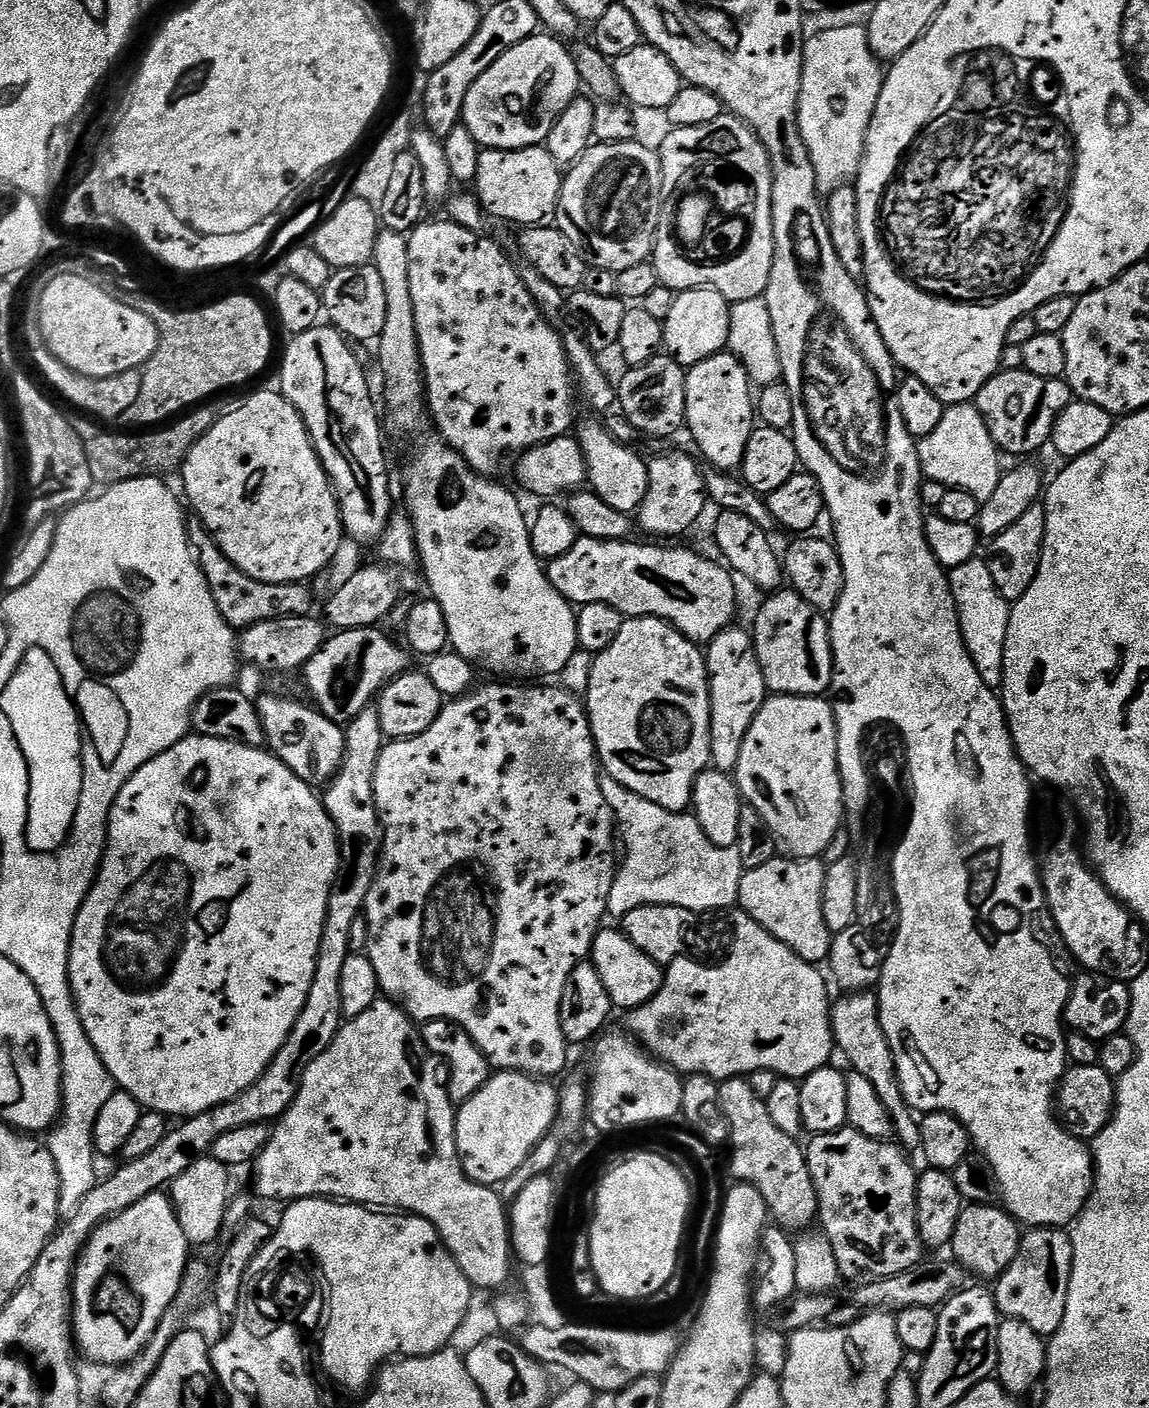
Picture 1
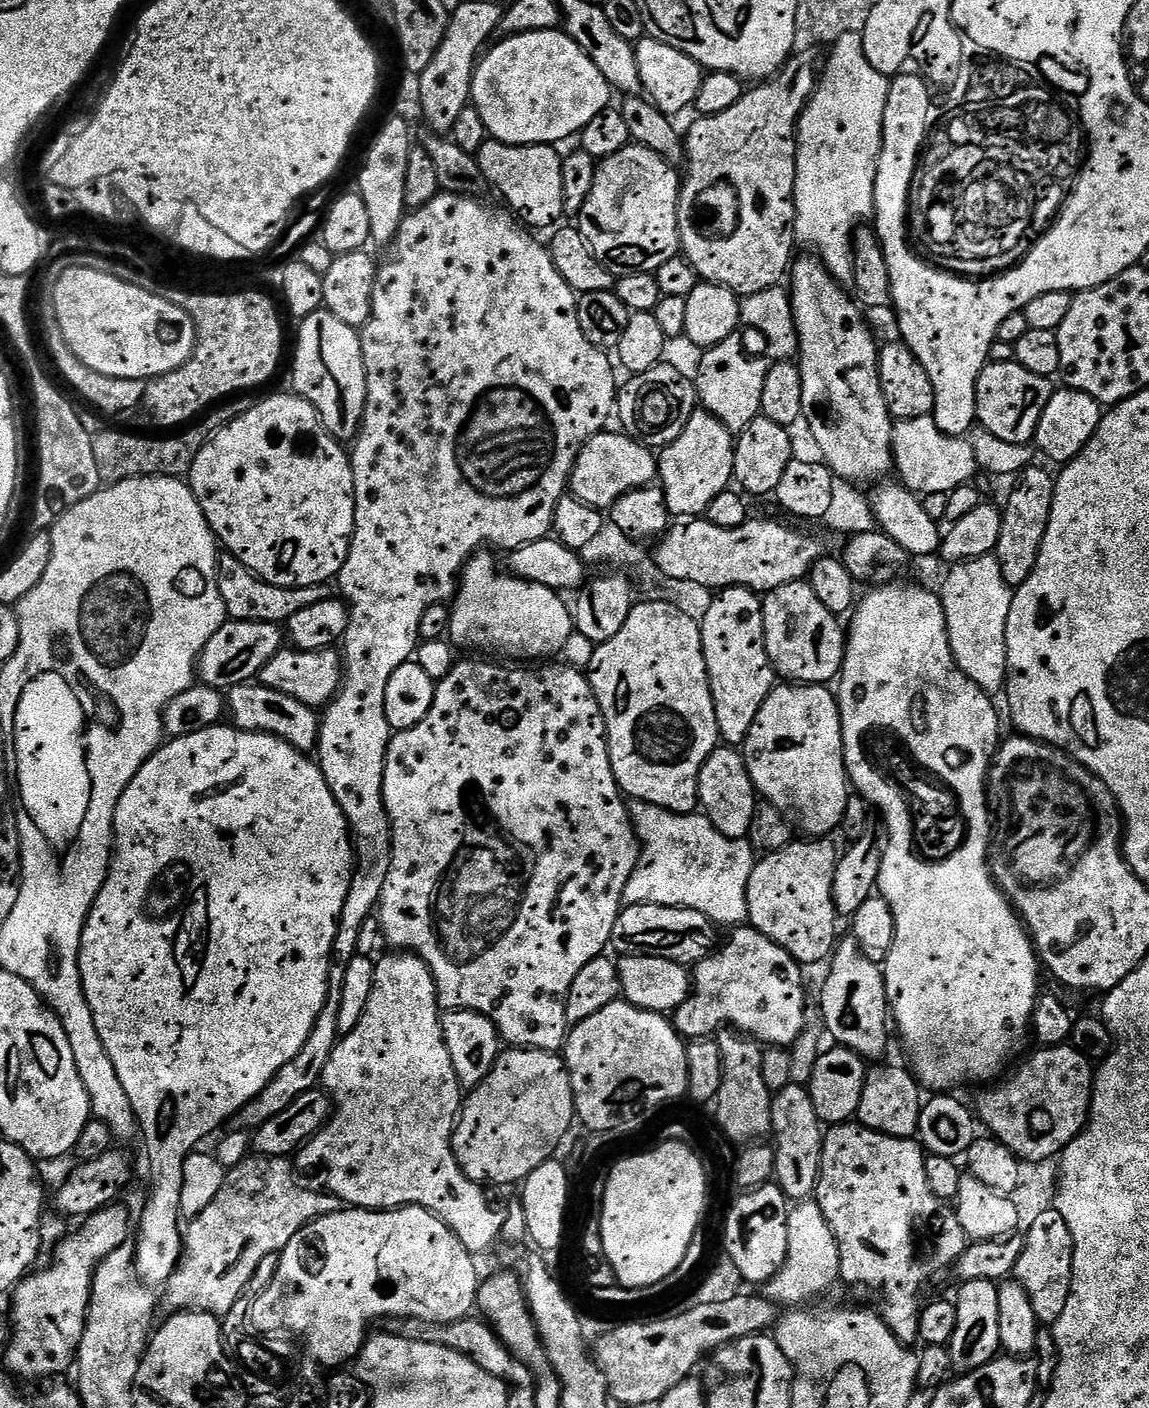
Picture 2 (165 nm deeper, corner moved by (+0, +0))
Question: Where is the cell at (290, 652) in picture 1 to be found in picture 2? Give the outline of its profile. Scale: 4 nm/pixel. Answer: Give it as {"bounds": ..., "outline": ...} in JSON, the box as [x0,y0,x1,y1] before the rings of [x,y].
{"bounds":[199,619,286,690],"outline":[[[229,619],[200,651],[199,683],[209,684],[211,688],[230,690],[235,684],[255,681],[262,666],[266,666],[266,662],[270,662],[270,658],[274,658],[274,654],[278,654],[285,644],[286,632],[281,625]]]}

